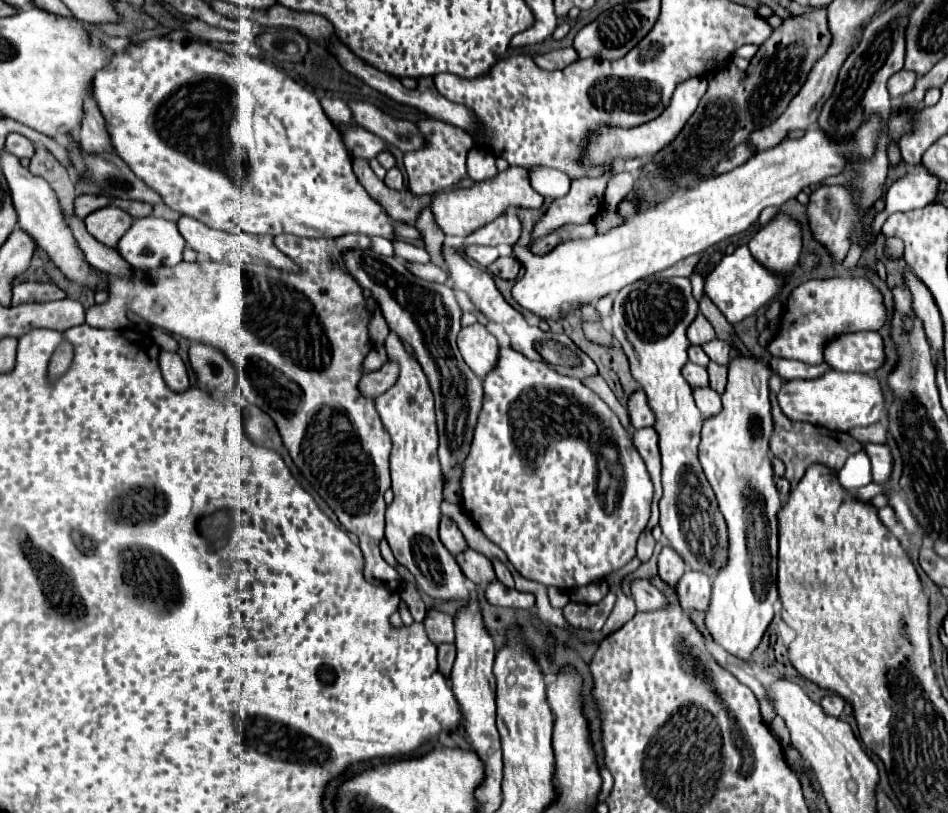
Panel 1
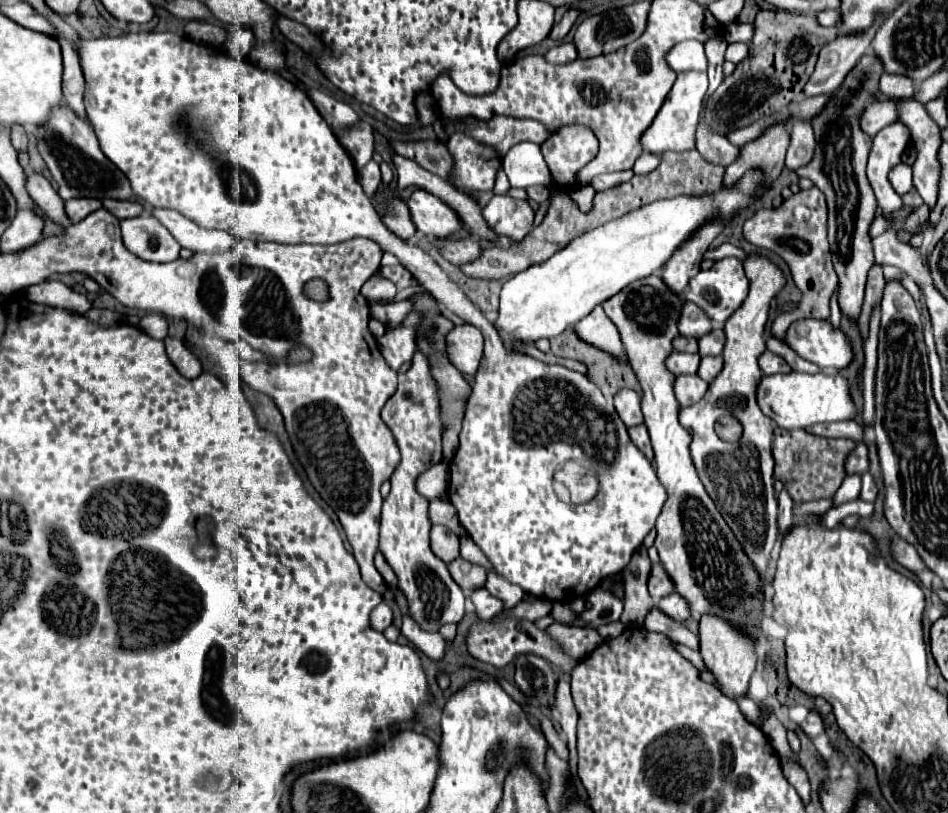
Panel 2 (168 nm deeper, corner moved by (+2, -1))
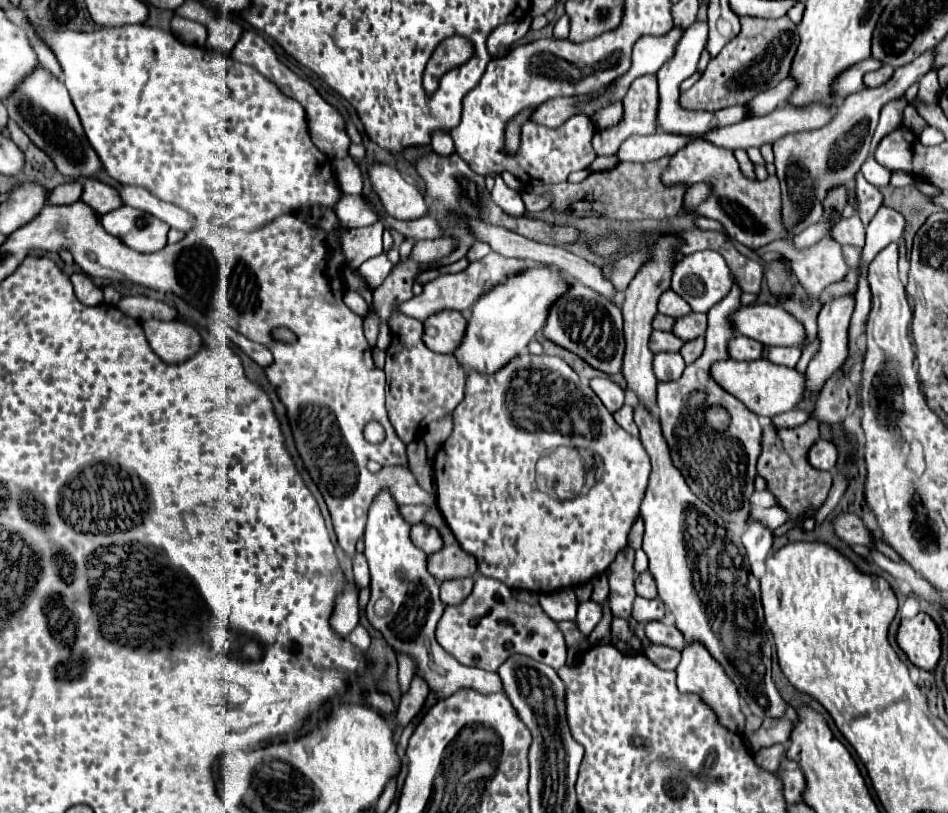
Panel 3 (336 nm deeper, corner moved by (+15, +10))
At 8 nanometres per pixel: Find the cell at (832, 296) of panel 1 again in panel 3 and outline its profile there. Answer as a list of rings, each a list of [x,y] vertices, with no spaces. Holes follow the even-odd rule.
[[[789,346],[789,348],[769,348],[769,356],[767,356],[773,364],[781,364],[787,368],[795,368],[795,364],[801,358],[801,348],[797,346]]]

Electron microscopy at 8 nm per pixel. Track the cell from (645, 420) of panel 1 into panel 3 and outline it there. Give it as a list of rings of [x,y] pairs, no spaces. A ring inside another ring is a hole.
[[[593,378],[589,382],[589,386],[601,398],[601,402],[605,404],[605,408],[609,412],[617,412],[623,406],[625,392],[615,382],[611,382],[609,378]]]

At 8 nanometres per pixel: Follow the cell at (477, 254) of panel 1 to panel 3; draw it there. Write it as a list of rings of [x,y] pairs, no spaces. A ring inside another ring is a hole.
[[[387,216],[385,220],[391,228],[395,228],[397,232],[401,232],[403,236],[413,238],[413,240],[441,238],[443,236],[443,232],[441,232],[437,220],[433,220],[433,216],[423,216],[423,218],[417,218],[417,220],[409,220],[409,222],[403,222],[403,220],[397,220],[397,218],[391,218],[391,216]]]

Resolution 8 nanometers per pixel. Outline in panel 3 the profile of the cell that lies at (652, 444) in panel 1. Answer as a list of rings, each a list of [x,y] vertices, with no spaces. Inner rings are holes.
[[[623,404],[623,408],[619,408],[619,410],[613,414],[613,418],[615,418],[615,422],[617,422],[623,430],[627,430],[627,432],[633,434],[633,436],[639,436],[639,430],[637,430],[637,426],[635,426],[635,422],[633,422],[633,408],[631,408],[631,406]]]

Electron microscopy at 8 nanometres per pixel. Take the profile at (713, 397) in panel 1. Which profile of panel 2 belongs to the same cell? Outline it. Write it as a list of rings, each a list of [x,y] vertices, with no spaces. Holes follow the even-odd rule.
[[[678,375],[676,383],[674,383],[674,391],[676,391],[680,405],[690,407],[690,405],[698,403],[698,399],[702,399],[702,395],[706,395],[708,383],[704,379],[700,379],[698,375]]]

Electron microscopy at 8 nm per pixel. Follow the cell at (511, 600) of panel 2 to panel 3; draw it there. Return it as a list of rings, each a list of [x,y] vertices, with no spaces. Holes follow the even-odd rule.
[[[485,576],[475,580],[473,592],[467,596],[465,604],[445,608],[437,624],[437,642],[457,662],[489,672],[497,672],[513,654],[529,656],[555,670],[565,666],[567,660],[567,644],[559,626],[549,620],[539,606],[531,606],[527,602],[517,604],[505,584]]]

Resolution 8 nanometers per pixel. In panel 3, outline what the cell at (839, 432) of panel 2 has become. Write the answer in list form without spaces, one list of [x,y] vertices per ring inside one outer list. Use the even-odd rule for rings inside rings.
[[[789,410],[789,412],[773,416],[771,422],[775,428],[795,428],[795,426],[807,422],[807,418],[809,418],[809,414],[803,410]]]

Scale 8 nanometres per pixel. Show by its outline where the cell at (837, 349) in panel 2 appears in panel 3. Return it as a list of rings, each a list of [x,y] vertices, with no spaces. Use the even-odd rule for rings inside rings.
[[[741,306],[729,316],[733,330],[763,346],[801,346],[805,328],[781,306]]]

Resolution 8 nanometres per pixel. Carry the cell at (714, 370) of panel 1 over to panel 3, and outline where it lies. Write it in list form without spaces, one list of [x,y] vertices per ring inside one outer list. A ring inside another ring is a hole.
[[[701,336],[701,338],[697,338],[697,340],[691,340],[691,342],[685,342],[683,344],[683,348],[681,348],[681,356],[683,356],[683,360],[685,360],[685,364],[691,364],[691,362],[695,362],[701,354],[703,354],[703,346],[705,346],[705,338]]]

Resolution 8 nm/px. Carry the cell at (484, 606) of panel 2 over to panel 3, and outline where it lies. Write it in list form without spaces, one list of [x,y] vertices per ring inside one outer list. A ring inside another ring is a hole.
[[[445,580],[441,582],[441,602],[447,606],[459,604],[469,594],[469,586],[463,586],[463,580]]]

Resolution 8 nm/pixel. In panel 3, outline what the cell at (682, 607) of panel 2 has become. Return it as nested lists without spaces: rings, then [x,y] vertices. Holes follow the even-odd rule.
[[[635,598],[635,604],[633,604],[633,614],[631,618],[635,622],[649,622],[649,620],[663,620],[663,614],[665,614],[665,606],[659,598],[655,600],[645,600],[645,598]]]

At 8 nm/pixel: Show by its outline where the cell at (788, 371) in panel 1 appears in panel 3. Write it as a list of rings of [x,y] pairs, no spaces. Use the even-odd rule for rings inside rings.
[[[739,334],[735,338],[731,338],[727,344],[729,358],[733,358],[733,360],[757,360],[757,358],[761,358],[761,350],[763,350],[763,344],[749,340],[745,336],[739,336]]]

